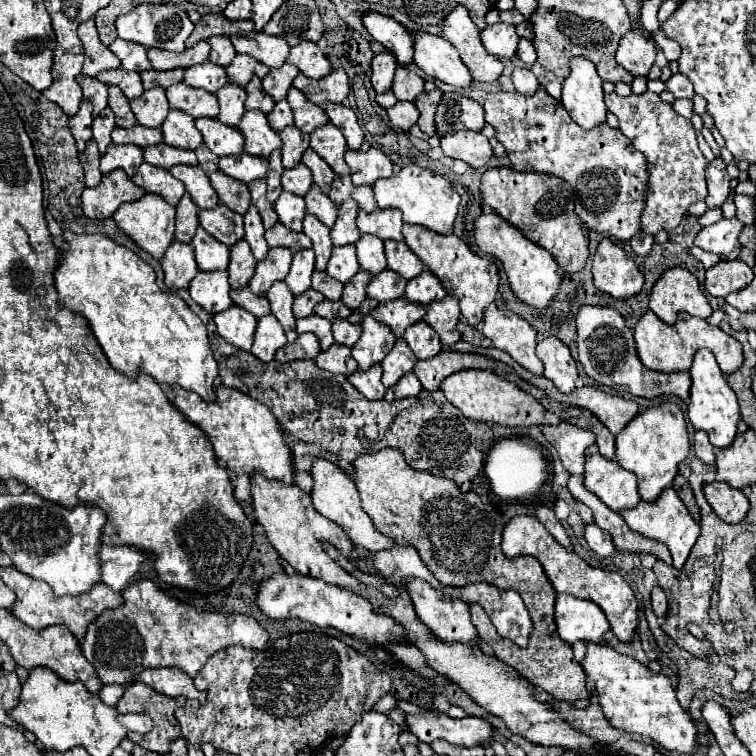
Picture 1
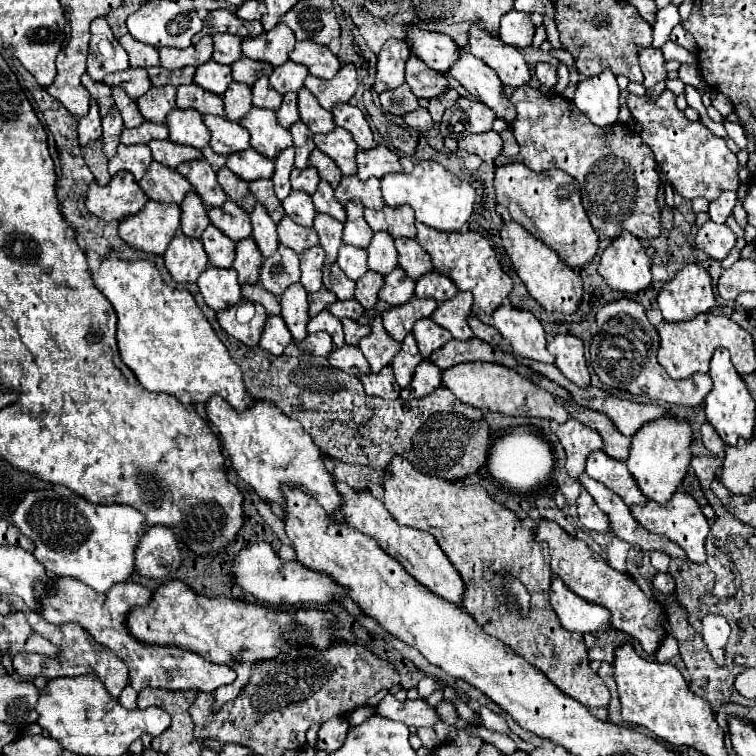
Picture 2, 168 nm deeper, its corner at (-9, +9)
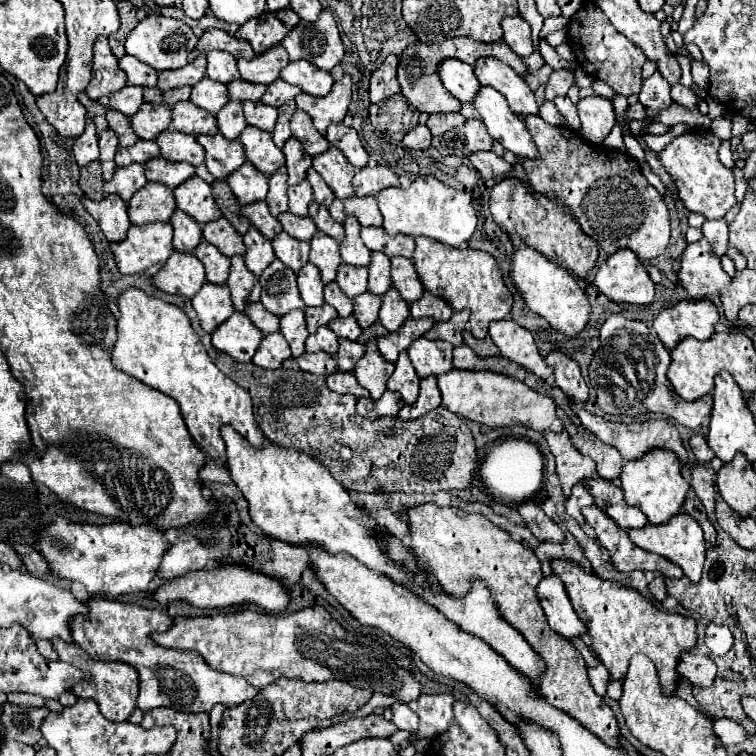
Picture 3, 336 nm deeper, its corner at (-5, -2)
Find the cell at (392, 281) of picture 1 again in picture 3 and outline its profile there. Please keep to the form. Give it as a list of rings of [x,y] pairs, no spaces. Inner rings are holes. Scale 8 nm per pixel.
[[[389,288],[383,294],[383,304],[379,310],[379,322],[389,330],[397,330],[409,318],[409,304],[401,298],[397,288]]]

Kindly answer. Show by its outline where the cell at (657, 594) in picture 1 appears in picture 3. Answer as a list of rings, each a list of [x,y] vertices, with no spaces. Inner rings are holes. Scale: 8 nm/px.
[[[655,578],[653,582],[649,582],[649,590],[651,590],[651,594],[659,600],[659,602],[663,602],[665,600],[665,596],[667,596],[667,588],[665,588],[665,582],[663,582],[663,578]]]

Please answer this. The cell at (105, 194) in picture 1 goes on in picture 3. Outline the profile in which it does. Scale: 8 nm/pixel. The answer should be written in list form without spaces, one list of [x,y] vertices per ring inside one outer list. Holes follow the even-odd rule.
[[[109,194],[101,202],[93,202],[83,196],[81,202],[83,202],[85,210],[95,218],[95,222],[101,226],[101,230],[109,242],[125,240],[131,220],[127,214],[127,202],[121,200],[121,196]]]

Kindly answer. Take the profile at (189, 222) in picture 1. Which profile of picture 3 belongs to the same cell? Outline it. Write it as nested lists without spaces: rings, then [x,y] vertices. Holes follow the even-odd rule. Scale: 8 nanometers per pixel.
[[[175,210],[171,216],[171,224],[173,224],[173,246],[179,252],[193,252],[193,248],[201,242],[201,228],[199,224],[191,218],[185,216],[183,210]]]

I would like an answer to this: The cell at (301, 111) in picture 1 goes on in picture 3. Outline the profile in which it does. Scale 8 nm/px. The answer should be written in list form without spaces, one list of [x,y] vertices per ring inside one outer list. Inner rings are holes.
[[[295,110],[293,118],[291,118],[291,132],[293,136],[303,144],[305,152],[315,156],[315,154],[321,154],[329,148],[329,142],[327,138],[313,126],[313,120],[309,114],[305,114],[303,110]]]

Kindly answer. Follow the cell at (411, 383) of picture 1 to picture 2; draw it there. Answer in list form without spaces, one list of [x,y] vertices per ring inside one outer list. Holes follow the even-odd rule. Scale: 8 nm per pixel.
[[[423,361],[415,375],[413,381],[407,389],[401,391],[401,399],[415,399],[415,397],[425,397],[429,393],[433,393],[437,387],[441,387],[441,371],[437,371],[437,367],[429,361]]]

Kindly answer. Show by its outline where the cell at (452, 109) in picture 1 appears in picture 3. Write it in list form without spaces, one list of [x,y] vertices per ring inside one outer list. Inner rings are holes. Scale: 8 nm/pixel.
[[[467,120],[463,126],[455,126],[449,132],[445,132],[441,138],[441,146],[447,150],[447,154],[463,158],[479,150],[491,150],[491,144],[493,138],[489,136],[481,120]]]

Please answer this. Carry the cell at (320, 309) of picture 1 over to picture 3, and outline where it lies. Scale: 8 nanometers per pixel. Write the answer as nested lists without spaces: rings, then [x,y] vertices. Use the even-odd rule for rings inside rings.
[[[347,316],[347,318],[335,318],[327,324],[339,338],[349,338],[349,340],[357,340],[361,334],[361,326],[357,324],[355,316]]]

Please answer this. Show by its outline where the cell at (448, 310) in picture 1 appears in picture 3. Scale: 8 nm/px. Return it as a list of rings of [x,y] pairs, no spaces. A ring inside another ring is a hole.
[[[469,310],[455,312],[447,322],[435,322],[435,326],[425,334],[429,340],[447,340],[453,346],[463,344],[463,330],[469,322]]]

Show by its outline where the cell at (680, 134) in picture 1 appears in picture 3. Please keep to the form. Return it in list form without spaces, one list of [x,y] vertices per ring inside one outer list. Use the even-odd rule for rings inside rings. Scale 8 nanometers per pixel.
[[[687,132],[683,136],[677,136],[671,140],[669,146],[665,146],[657,158],[667,170],[667,174],[673,178],[679,198],[685,204],[689,212],[699,212],[705,218],[723,218],[729,208],[735,206],[735,178],[733,170],[725,168],[717,156],[721,140],[707,132]]]

